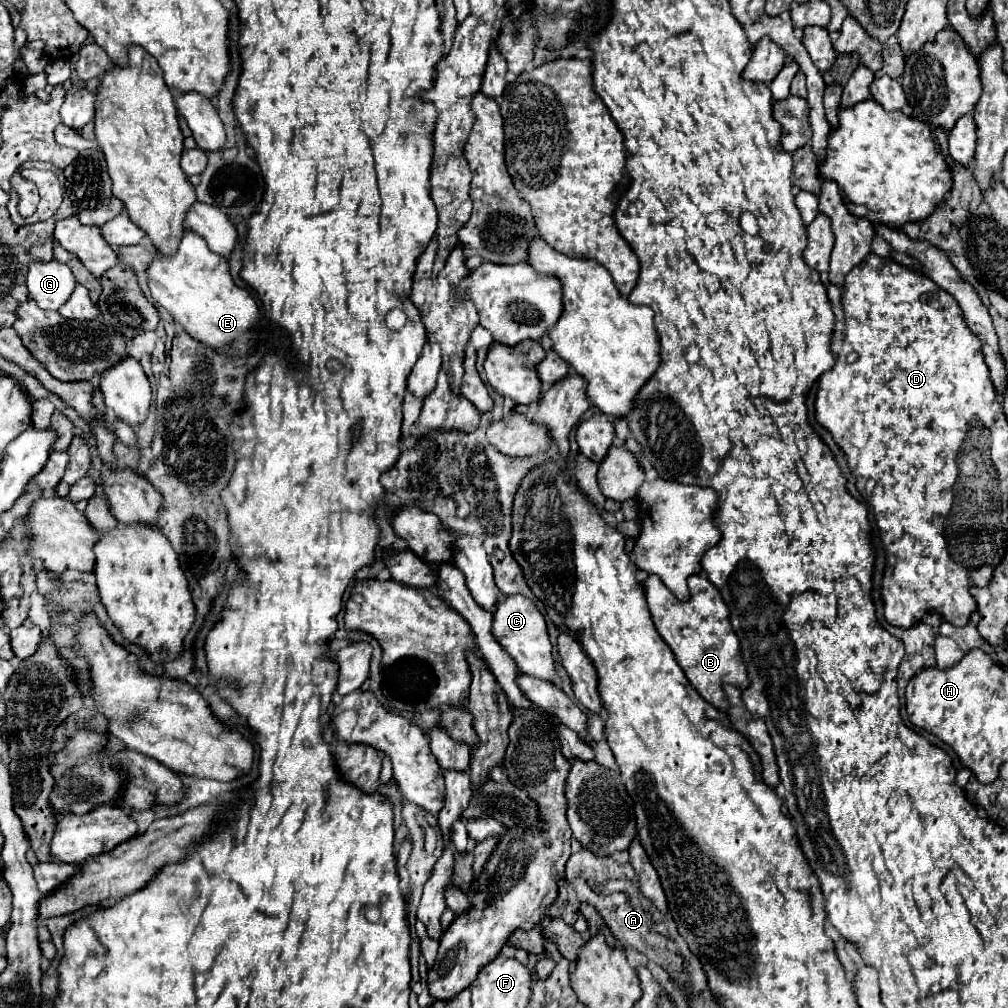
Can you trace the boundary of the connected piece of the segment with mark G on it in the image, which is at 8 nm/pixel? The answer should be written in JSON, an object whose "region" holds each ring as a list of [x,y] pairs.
{"region":[[[59,261],[33,263],[27,273],[29,297],[45,311],[57,311],[73,293],[77,281],[71,269]]]}

